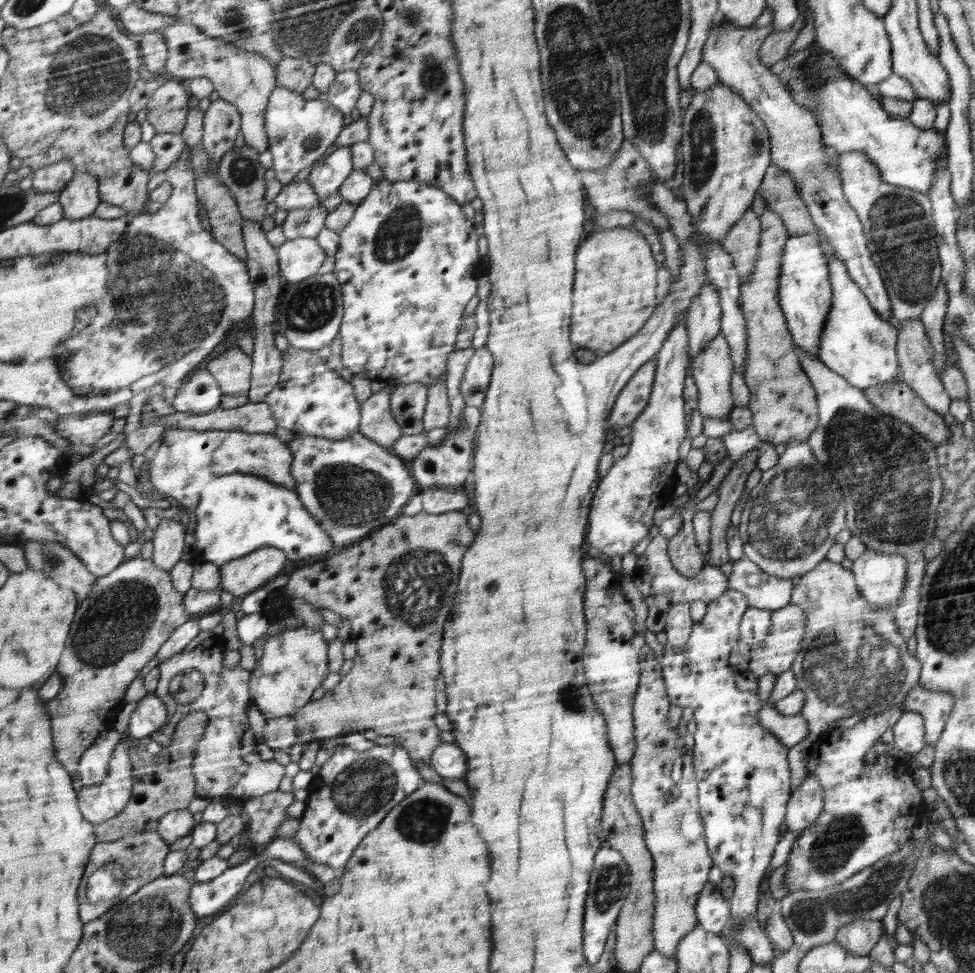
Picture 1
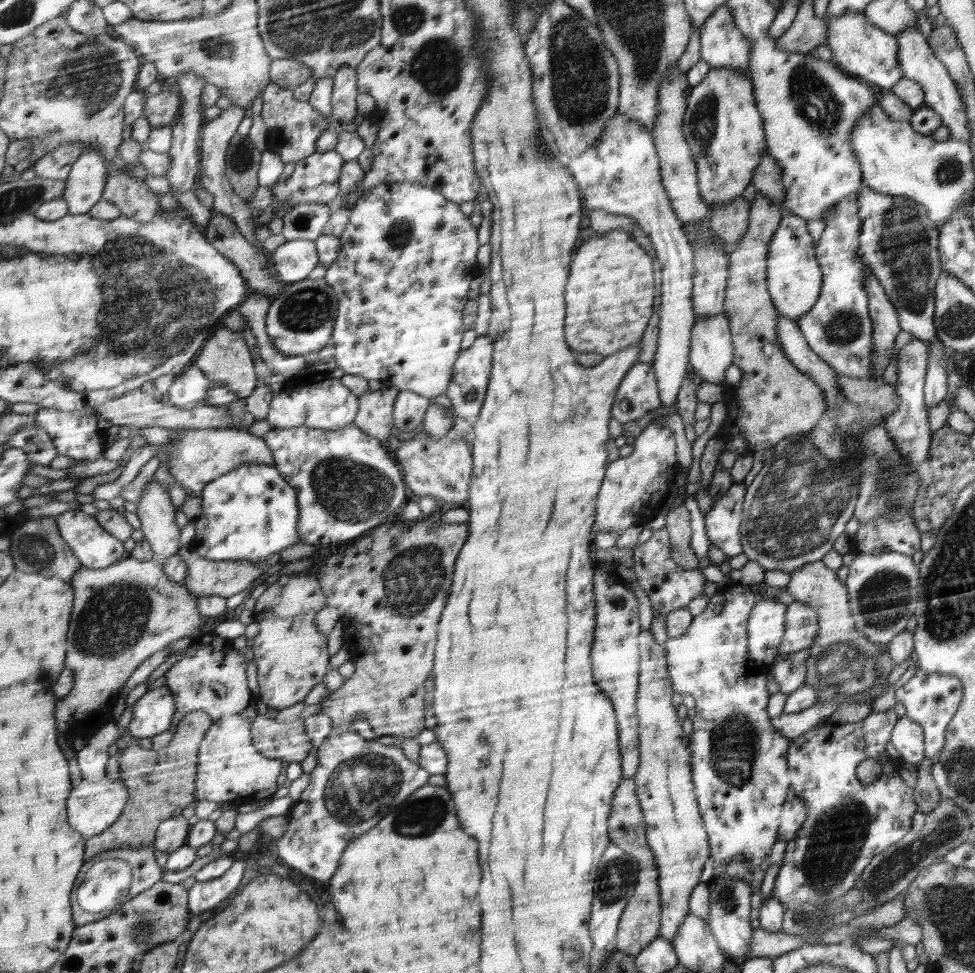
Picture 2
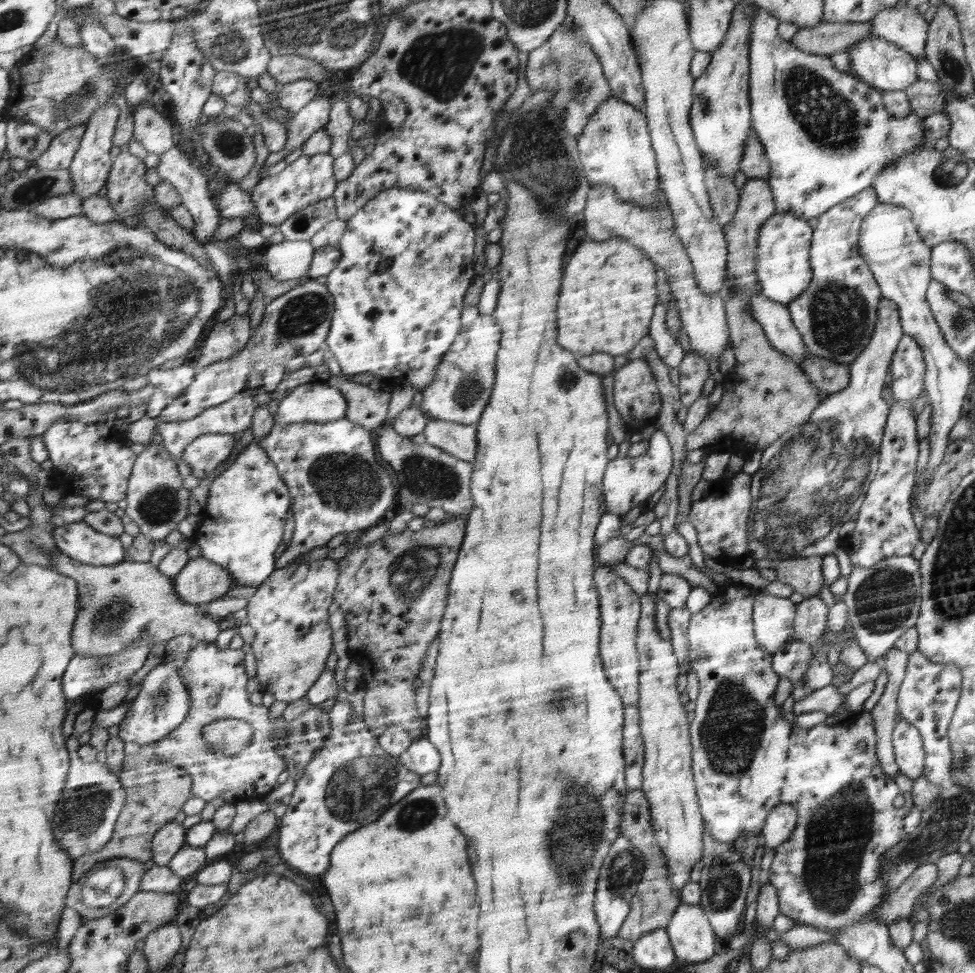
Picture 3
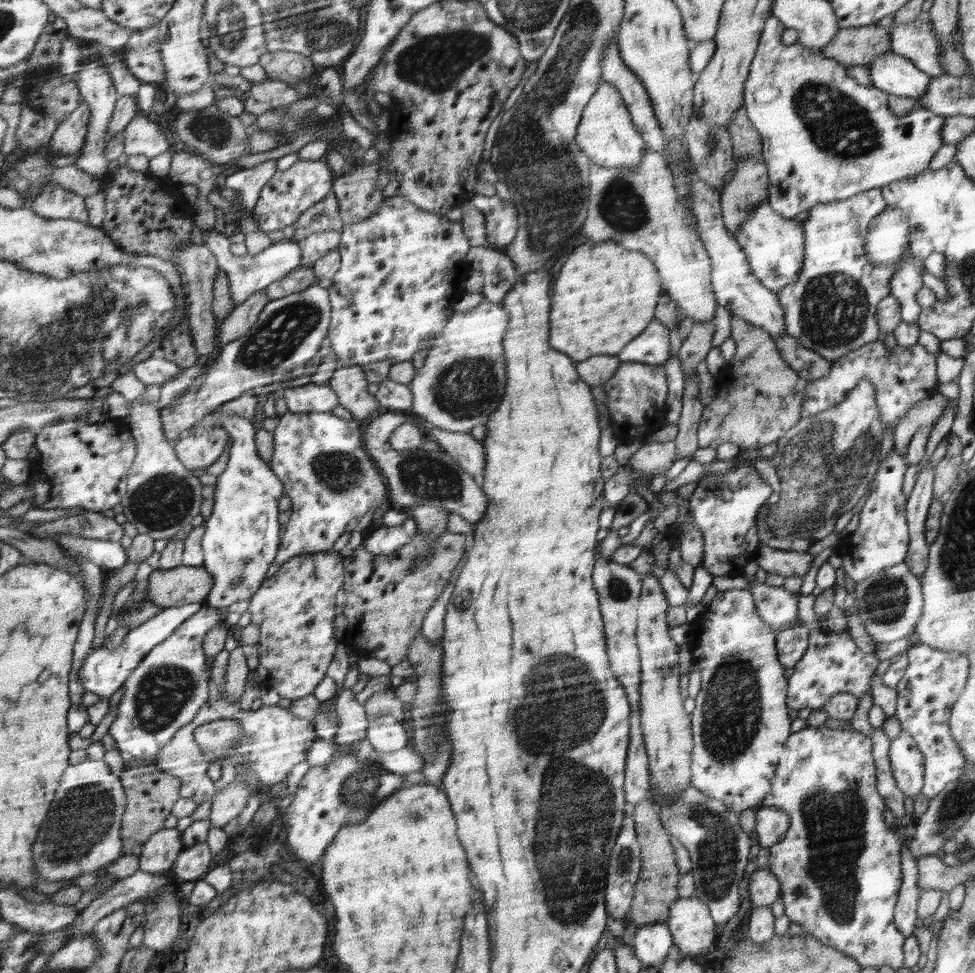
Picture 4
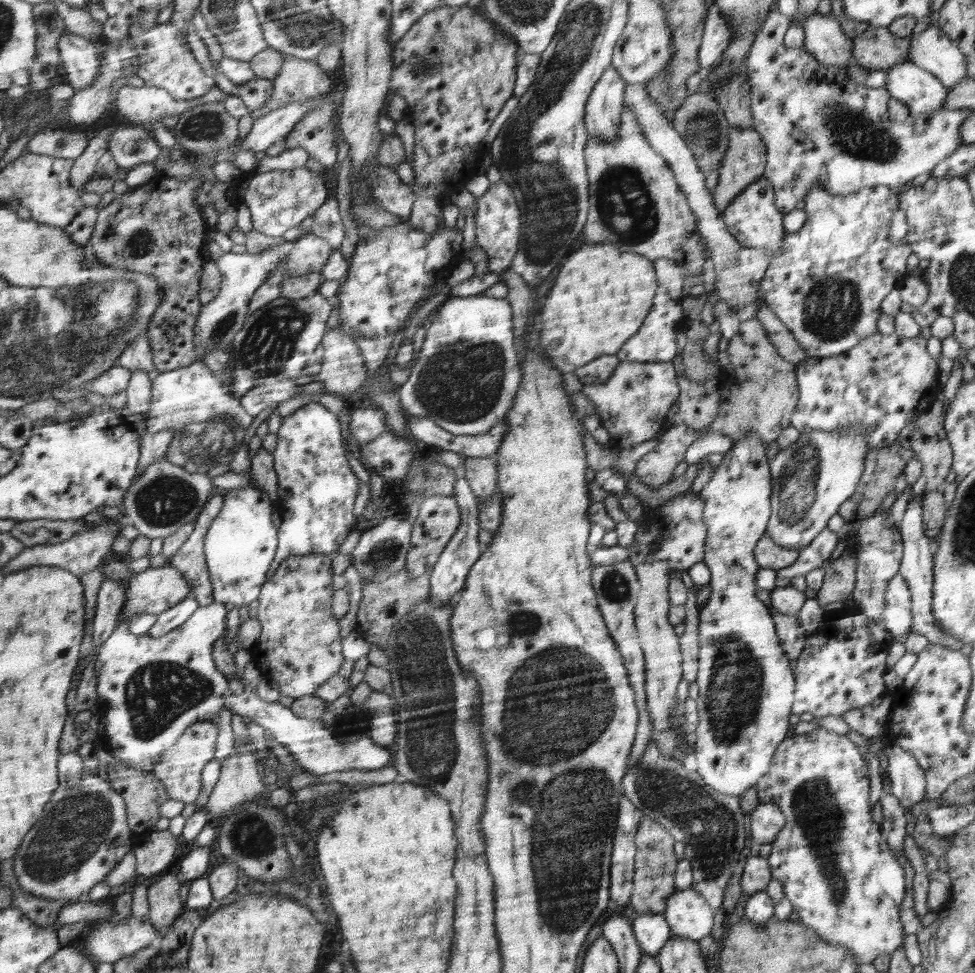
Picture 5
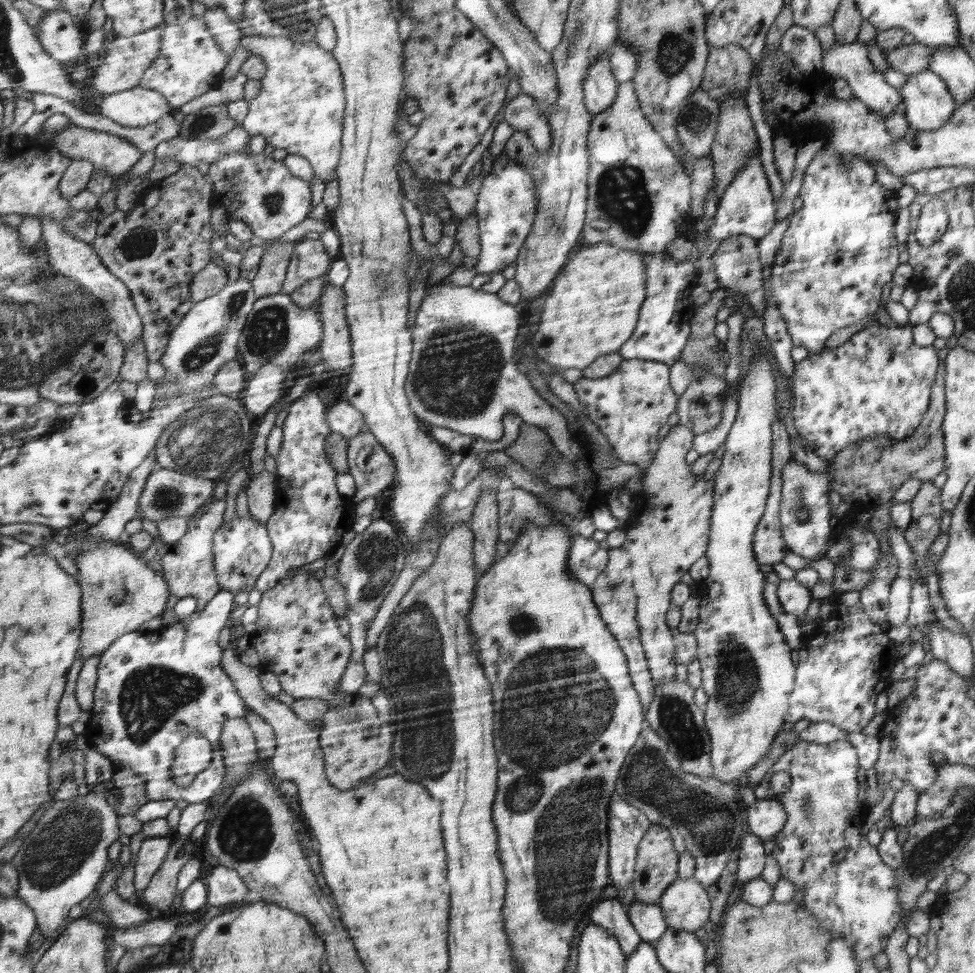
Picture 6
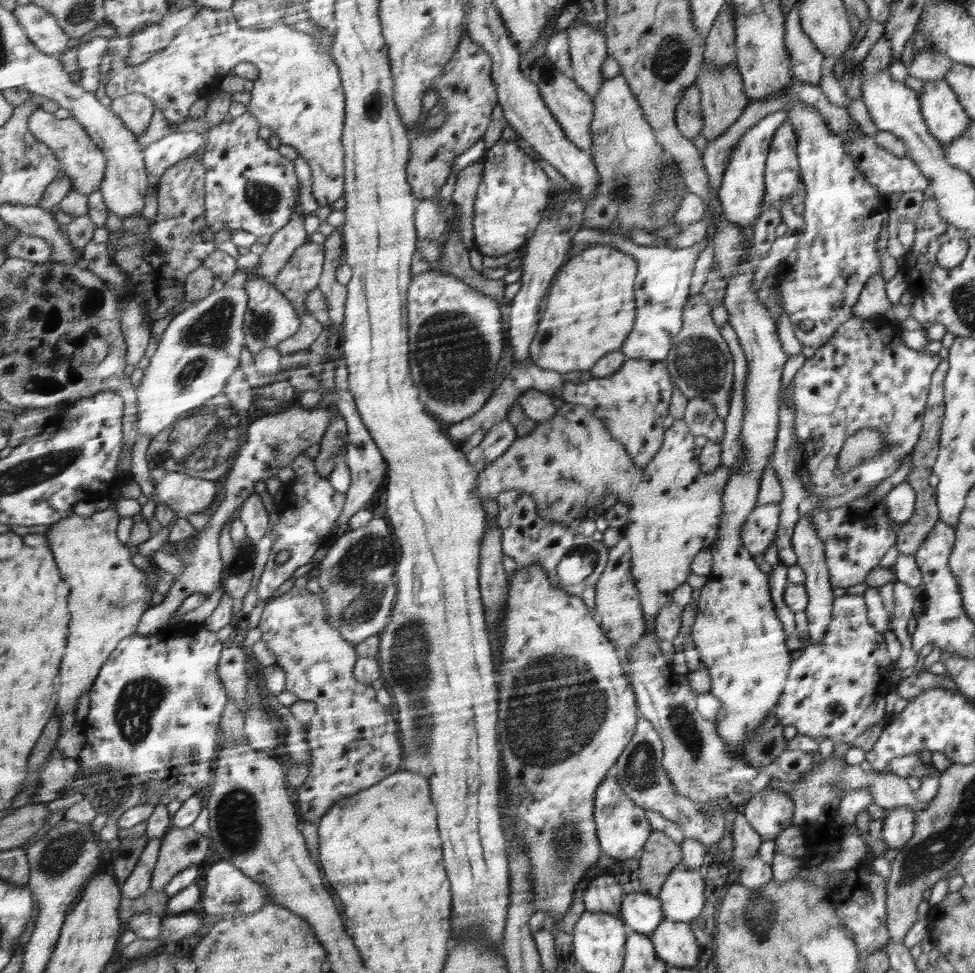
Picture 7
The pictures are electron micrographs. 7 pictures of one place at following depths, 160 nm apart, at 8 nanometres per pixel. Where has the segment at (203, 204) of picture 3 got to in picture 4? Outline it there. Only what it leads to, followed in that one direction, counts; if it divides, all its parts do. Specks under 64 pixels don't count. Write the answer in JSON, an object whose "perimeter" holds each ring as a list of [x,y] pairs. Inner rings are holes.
{"perimeter":[[[214,227],[208,235],[201,236],[201,241],[207,244],[219,257],[219,265],[222,270],[228,273],[231,282],[231,293],[235,303],[239,307],[244,301],[258,292],[262,291],[277,280],[283,279],[286,275],[302,266],[303,251],[299,245],[291,239],[282,239],[273,242],[268,248],[255,255],[239,257],[232,252],[232,242],[224,232],[220,232]]]}

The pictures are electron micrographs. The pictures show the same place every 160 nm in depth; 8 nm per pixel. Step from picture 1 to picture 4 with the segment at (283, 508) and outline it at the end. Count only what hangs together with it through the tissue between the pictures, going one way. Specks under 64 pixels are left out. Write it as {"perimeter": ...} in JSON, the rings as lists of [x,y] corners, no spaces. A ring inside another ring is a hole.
{"perimeter":[[[228,413],[222,427],[228,430],[234,442],[229,465],[218,477],[215,511],[206,520],[208,531],[203,539],[205,567],[216,579],[207,604],[219,610],[252,598],[268,577],[270,566],[282,546],[283,527],[278,521],[278,500],[286,491],[283,481],[259,456],[253,422]]]}

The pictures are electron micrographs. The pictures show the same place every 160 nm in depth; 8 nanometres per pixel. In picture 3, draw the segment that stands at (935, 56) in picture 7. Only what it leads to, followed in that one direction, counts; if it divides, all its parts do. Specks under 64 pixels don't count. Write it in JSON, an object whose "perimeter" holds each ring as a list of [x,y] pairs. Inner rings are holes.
{"perimeter":[[[823,21],[812,28],[800,28],[788,43],[808,54],[812,53],[832,57],[836,53],[846,53],[850,51],[856,43],[860,42],[863,38],[870,36],[872,34],[872,29],[873,26],[868,22],[829,23]]]}

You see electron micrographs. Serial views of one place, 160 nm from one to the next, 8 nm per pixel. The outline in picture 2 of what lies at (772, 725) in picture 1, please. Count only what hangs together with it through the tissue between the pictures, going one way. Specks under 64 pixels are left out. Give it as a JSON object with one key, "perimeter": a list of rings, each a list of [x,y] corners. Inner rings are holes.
{"perimeter":[[[826,701],[800,712],[781,713],[773,718],[773,723],[784,736],[796,738],[805,732],[814,730],[821,720],[827,720],[839,706],[841,705],[836,701]]]}

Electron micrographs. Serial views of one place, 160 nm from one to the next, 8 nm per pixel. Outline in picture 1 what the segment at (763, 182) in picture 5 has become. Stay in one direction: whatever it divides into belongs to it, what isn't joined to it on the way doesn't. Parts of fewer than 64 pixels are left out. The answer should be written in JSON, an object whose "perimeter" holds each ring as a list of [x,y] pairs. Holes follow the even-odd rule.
{"perimeter":[[[788,235],[788,248],[783,248],[784,276],[780,279],[779,304],[784,304],[784,312],[788,312],[787,327],[792,328],[792,336],[796,336],[797,346],[804,352],[818,358],[818,343],[824,328],[828,311],[832,302],[832,287],[829,281],[829,270],[816,236]]]}

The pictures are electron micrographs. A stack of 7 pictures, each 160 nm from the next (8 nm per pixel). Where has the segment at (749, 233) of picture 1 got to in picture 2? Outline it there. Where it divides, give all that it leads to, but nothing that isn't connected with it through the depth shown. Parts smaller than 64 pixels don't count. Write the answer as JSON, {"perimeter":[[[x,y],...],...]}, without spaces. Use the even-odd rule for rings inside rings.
{"perimeter":[[[740,197],[731,203],[714,207],[709,213],[711,230],[718,239],[725,242],[728,251],[733,250],[750,226],[750,203]]]}

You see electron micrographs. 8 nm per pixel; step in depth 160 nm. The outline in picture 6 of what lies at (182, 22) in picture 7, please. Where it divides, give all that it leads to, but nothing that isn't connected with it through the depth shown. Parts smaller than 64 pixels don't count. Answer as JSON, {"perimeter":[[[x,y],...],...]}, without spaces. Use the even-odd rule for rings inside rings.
{"perimeter":[[[164,23],[152,30],[137,34],[136,36],[118,37],[107,45],[101,62],[96,65],[96,75],[93,79],[94,98],[102,98],[112,93],[119,93],[125,90],[136,88],[141,84],[146,71],[160,57],[164,31],[168,23]]]}

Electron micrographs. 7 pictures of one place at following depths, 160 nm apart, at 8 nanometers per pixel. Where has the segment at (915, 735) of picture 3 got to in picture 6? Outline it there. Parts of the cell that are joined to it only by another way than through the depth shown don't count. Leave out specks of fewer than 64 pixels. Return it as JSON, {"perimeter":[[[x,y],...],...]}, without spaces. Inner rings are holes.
{"perimeter":[[[906,780],[904,782],[905,785],[902,789],[896,791],[889,810],[894,828],[897,832],[899,829],[907,830],[916,821],[916,818],[918,818],[915,808],[918,804],[921,791],[909,784]]]}

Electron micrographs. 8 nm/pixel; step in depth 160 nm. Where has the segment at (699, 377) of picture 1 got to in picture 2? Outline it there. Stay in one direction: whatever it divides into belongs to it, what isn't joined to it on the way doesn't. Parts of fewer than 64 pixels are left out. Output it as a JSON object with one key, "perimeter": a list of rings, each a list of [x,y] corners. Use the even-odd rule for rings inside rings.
{"perimeter":[[[724,313],[711,317],[695,317],[695,326],[692,331],[691,340],[691,363],[694,372],[703,378],[703,381],[712,384],[724,382],[724,372],[732,364],[732,343],[734,338],[730,338],[731,326],[724,318]]]}

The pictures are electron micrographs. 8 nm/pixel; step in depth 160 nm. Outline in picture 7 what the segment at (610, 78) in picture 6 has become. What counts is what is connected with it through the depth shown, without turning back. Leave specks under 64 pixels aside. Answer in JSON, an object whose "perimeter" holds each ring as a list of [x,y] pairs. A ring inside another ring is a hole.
{"perimeter":[[[574,21],[567,29],[570,75],[575,83],[594,98],[606,78],[601,75],[601,66],[609,57],[604,32],[595,31],[584,21]]]}

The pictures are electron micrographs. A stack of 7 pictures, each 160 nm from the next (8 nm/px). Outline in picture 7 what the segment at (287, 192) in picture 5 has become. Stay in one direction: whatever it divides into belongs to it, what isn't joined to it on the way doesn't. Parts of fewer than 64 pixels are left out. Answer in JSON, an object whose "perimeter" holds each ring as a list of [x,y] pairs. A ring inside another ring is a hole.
{"perimeter":[[[246,110],[242,116],[231,118],[208,133],[209,143],[205,148],[203,161],[207,166],[207,220],[211,229],[214,232],[245,230],[259,237],[272,236],[285,227],[297,206],[298,180],[294,174],[294,164],[279,150],[274,150],[274,146],[270,148],[266,139],[258,138],[257,118]]]}

